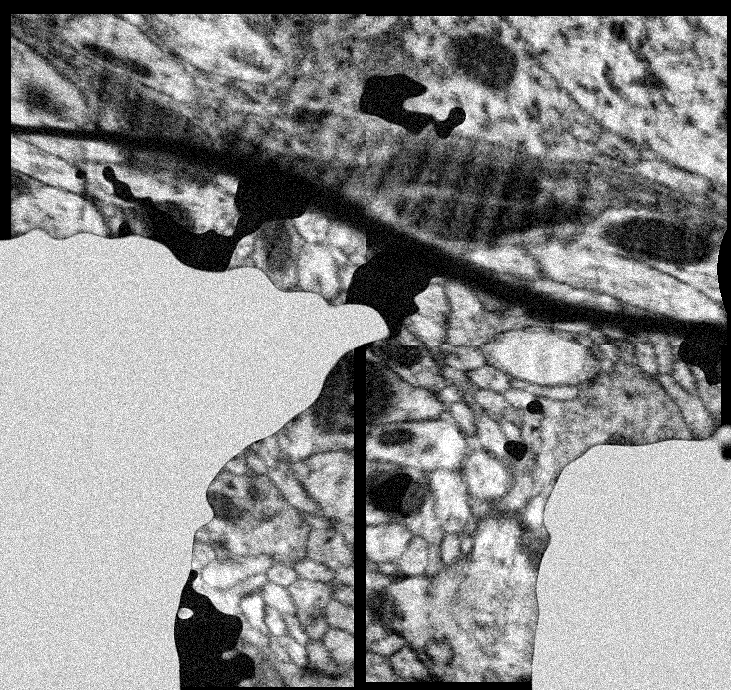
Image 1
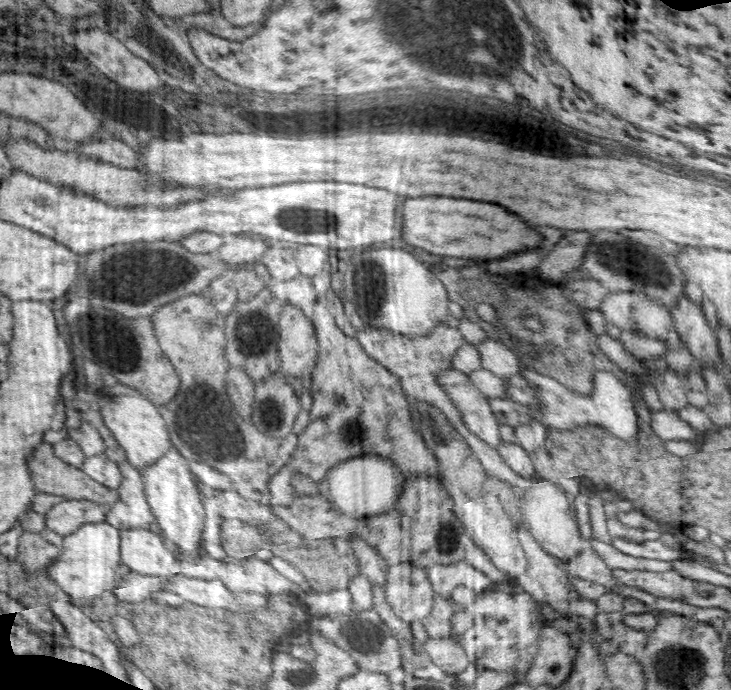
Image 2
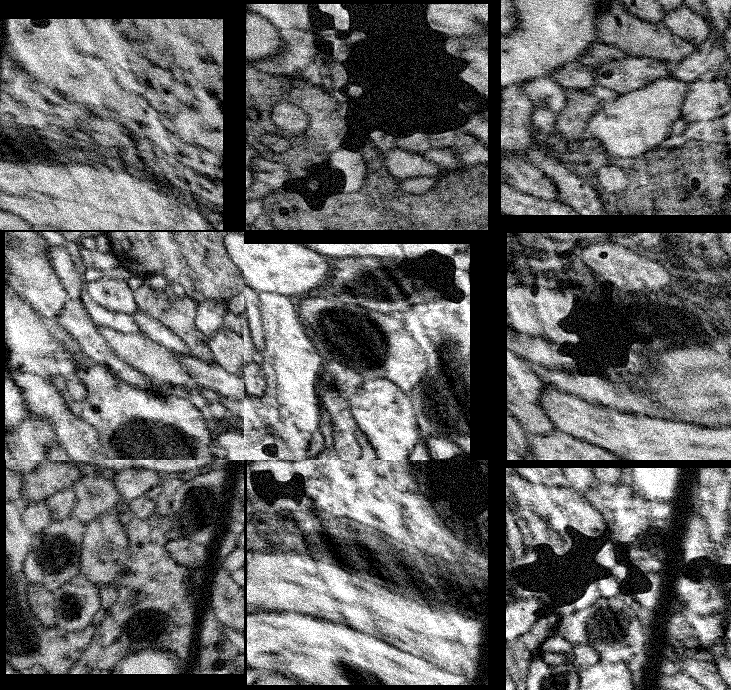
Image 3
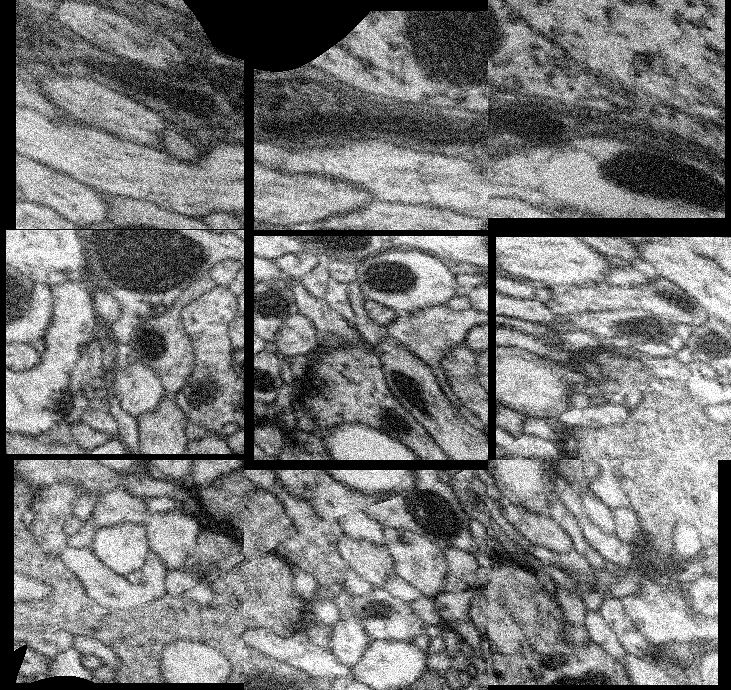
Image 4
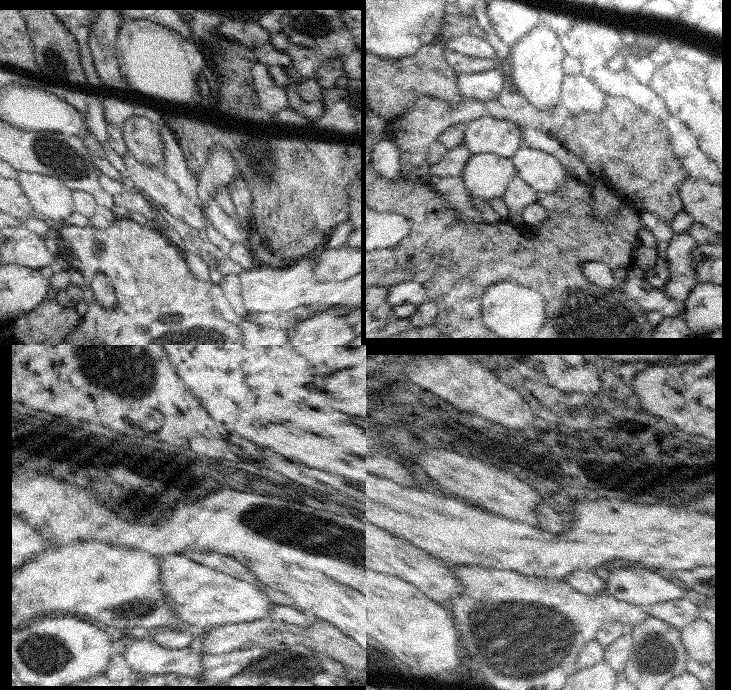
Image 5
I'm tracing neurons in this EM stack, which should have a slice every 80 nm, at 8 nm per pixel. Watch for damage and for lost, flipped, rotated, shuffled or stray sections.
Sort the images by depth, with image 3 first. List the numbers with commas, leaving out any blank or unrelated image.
3, 2, 4, 5, 1

